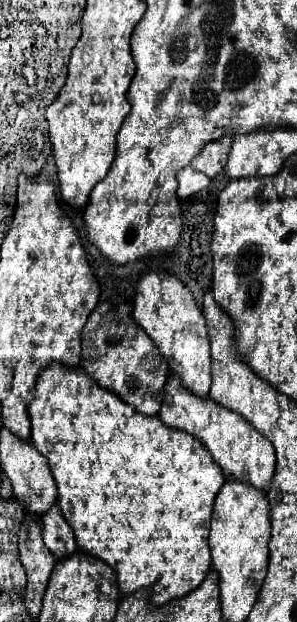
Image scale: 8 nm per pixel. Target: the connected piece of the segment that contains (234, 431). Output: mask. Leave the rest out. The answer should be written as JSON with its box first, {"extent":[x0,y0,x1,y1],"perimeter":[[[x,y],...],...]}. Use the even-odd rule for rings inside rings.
{"extent":[158,375,274,489],"perimeter":[[[174,375],[168,377],[168,383],[164,387],[164,401],[162,401],[162,409],[158,417],[164,425],[178,429],[178,431],[186,431],[192,437],[200,439],[202,445],[212,455],[212,459],[220,465],[226,479],[236,479],[256,489],[270,487],[272,477],[274,477],[272,443],[258,431],[254,431],[242,417],[216,405],[212,399],[196,399],[196,395],[184,389],[180,379],[176,379]]]}

